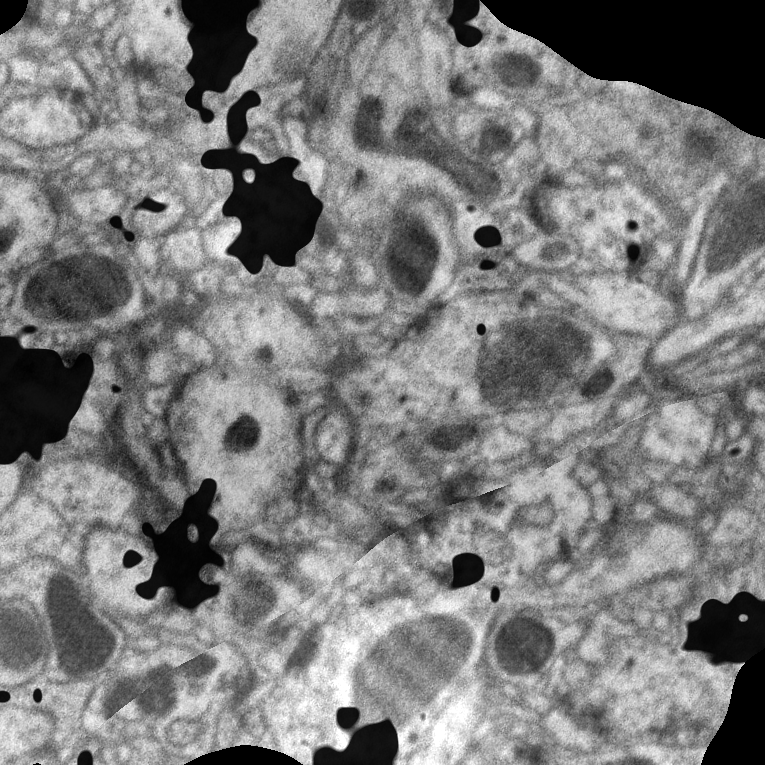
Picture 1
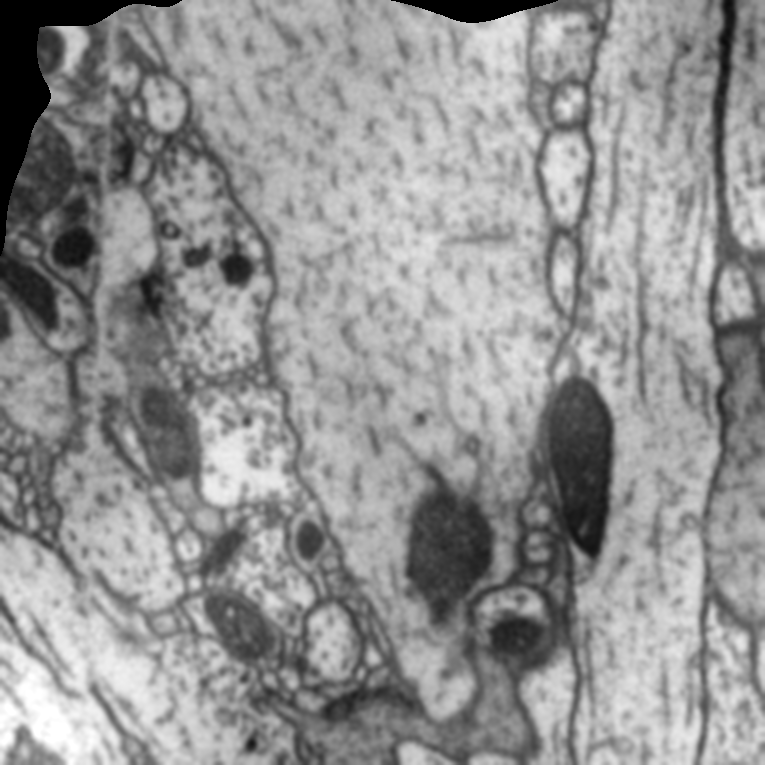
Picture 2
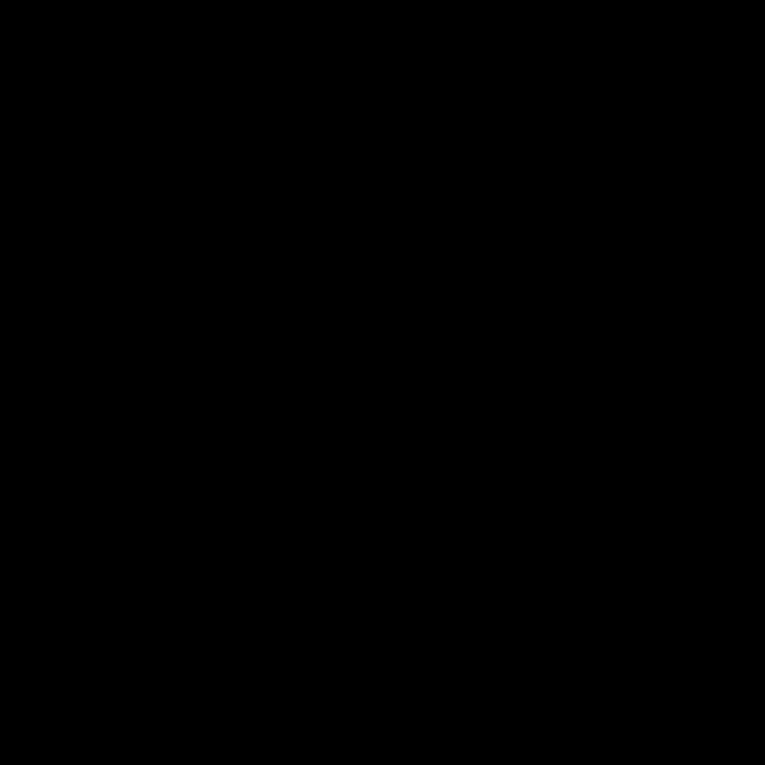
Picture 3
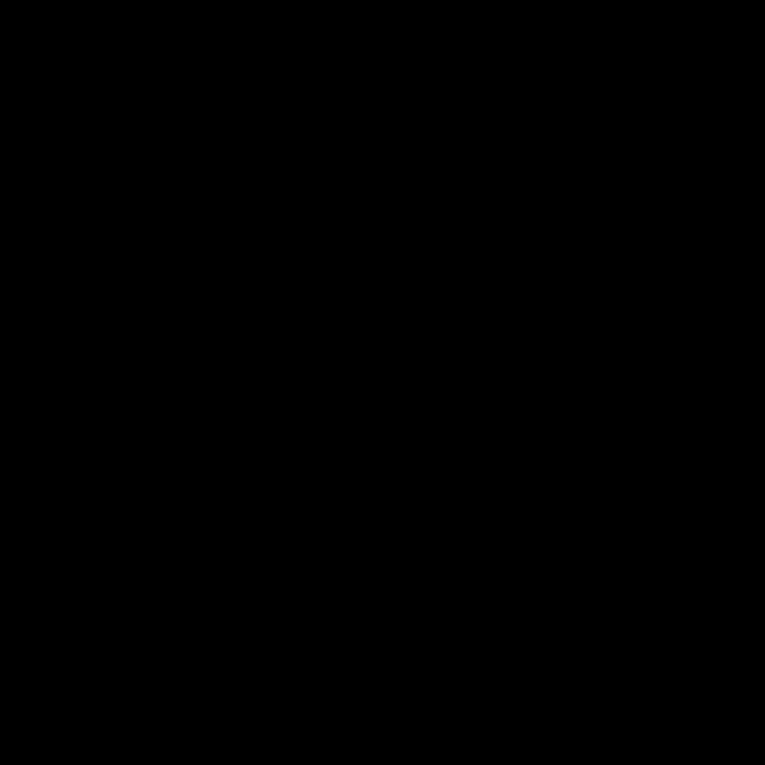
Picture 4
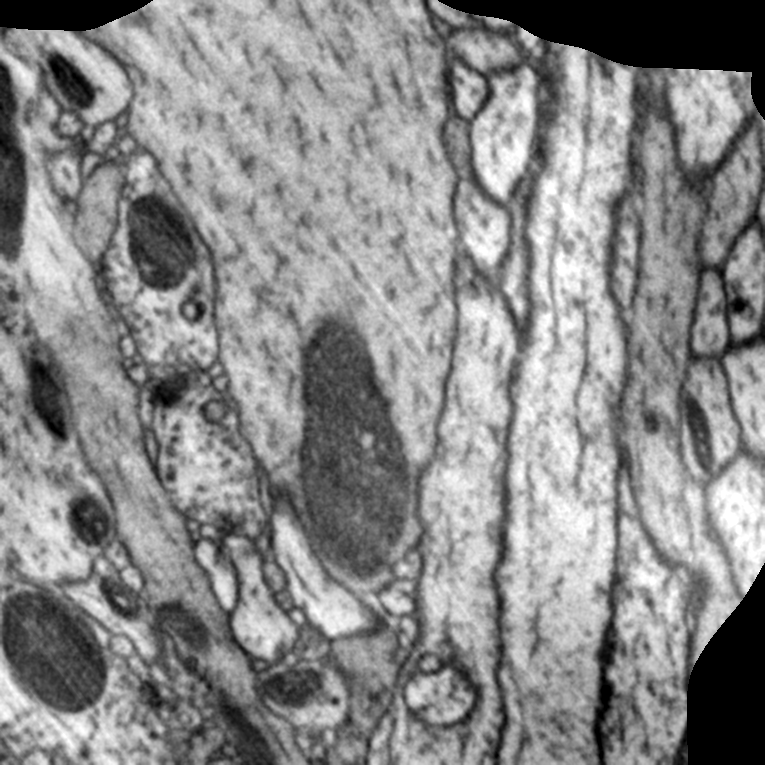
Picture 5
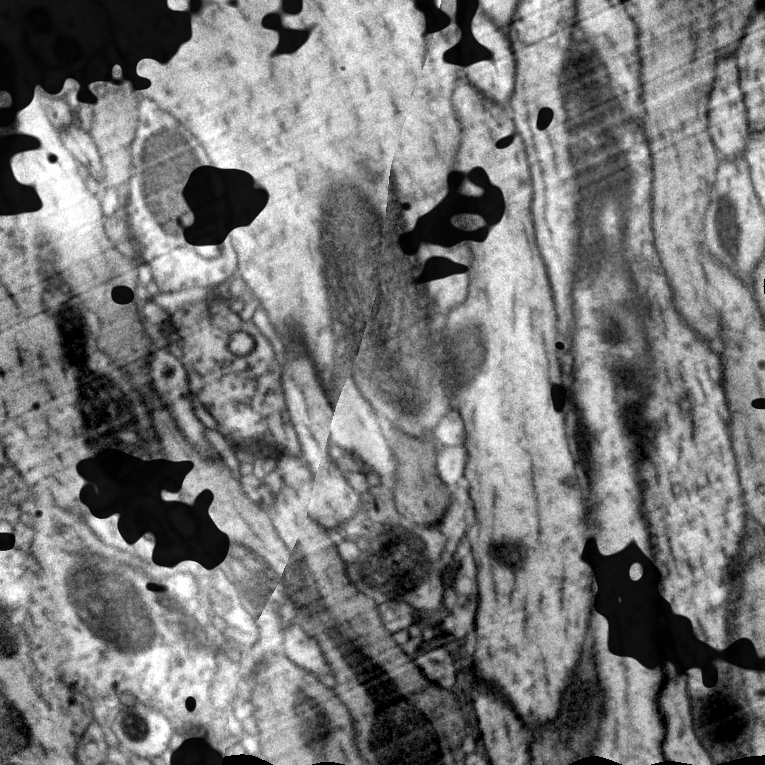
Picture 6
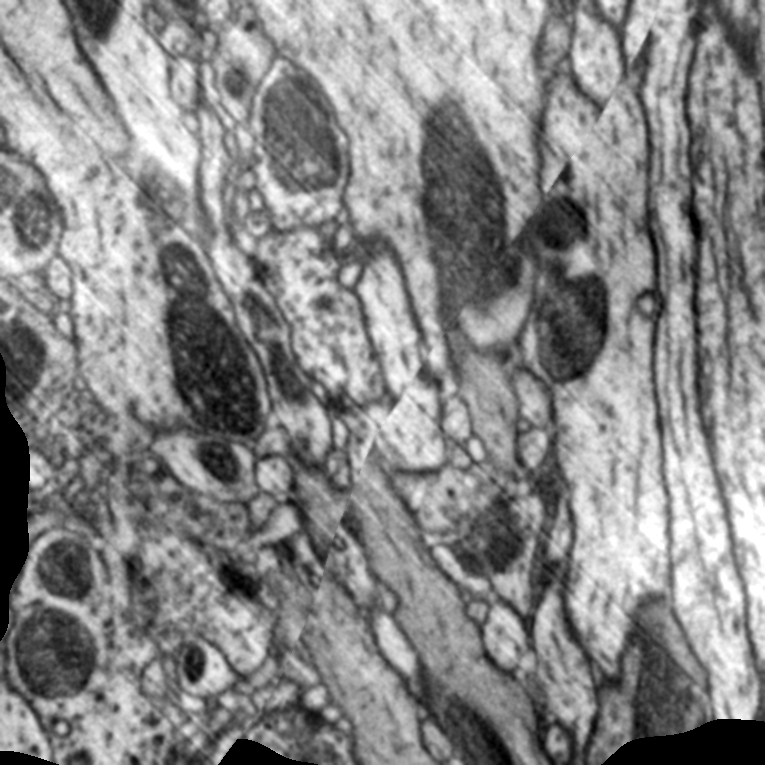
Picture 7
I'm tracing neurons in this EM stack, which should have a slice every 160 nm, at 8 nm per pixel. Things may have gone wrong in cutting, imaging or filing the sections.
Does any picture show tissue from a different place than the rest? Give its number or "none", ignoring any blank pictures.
1

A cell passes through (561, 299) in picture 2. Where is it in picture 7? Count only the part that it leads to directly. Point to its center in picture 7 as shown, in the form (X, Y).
(598, 57)

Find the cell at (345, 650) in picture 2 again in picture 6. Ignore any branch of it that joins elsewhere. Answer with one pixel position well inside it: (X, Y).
(321, 485)

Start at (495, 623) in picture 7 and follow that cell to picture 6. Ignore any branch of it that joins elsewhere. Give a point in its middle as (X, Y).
(437, 663)

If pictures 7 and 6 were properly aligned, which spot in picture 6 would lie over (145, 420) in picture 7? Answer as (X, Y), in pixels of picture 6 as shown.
(63, 478)

